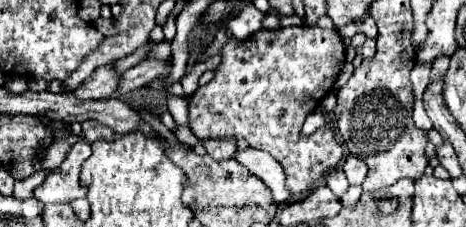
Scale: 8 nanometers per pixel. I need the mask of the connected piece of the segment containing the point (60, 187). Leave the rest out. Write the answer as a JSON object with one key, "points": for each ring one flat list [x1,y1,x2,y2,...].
{"points":[[79,140,67,152,63,164,49,172,45,182,33,190,33,196,41,202,73,202,75,198,87,196,85,186,79,184,81,164,91,156,91,146,85,140]]}

